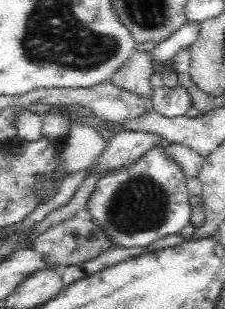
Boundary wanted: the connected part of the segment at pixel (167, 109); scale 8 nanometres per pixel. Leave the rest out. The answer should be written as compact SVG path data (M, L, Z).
M179 81L175 88L165 85L153 88L150 97L153 110L168 118L184 116L188 109L193 106L192 95Z

